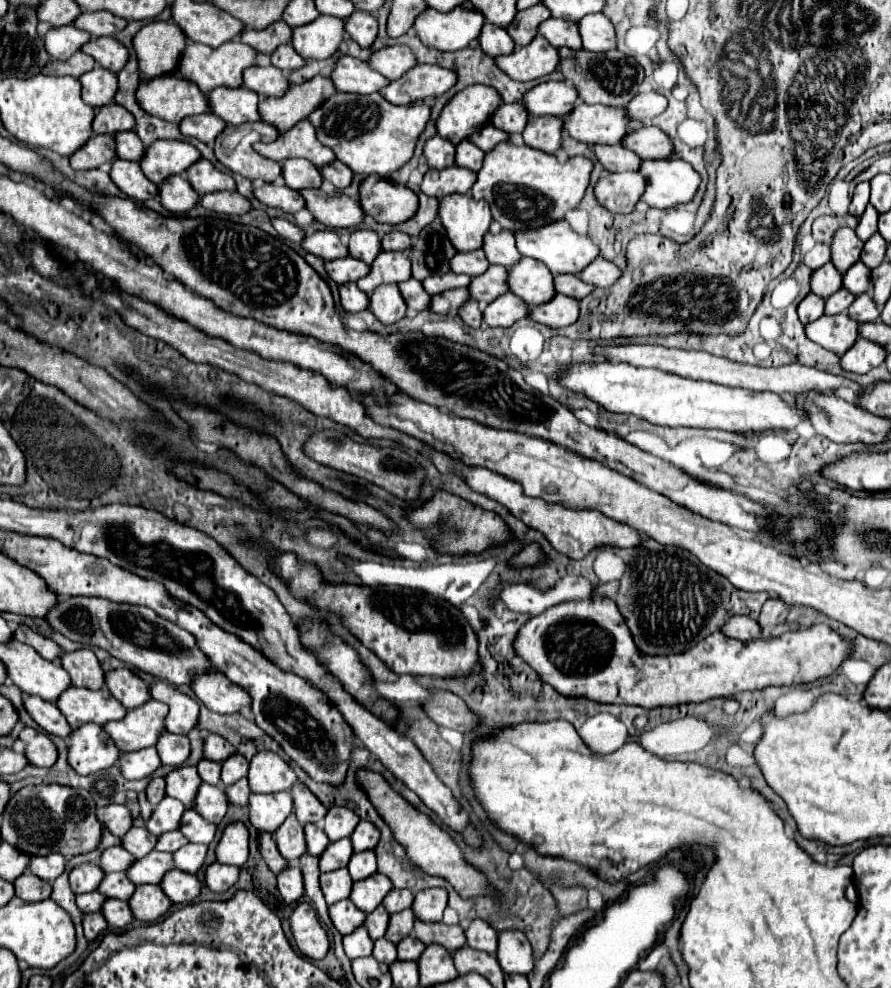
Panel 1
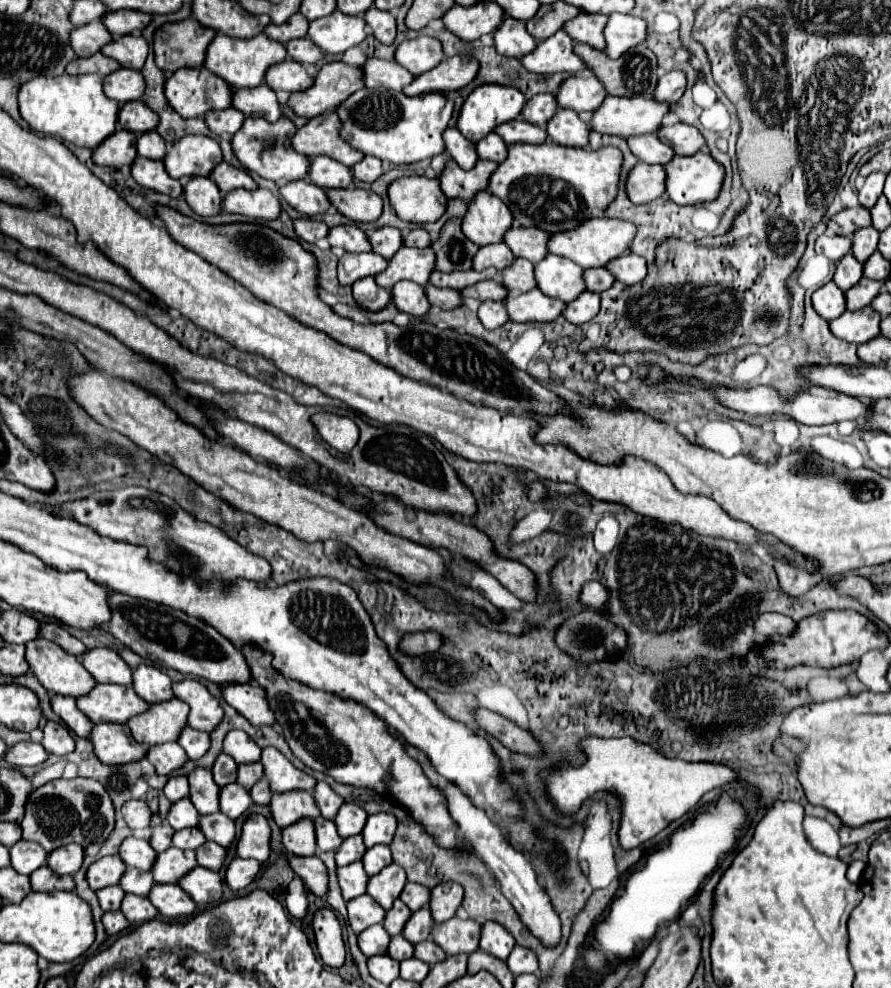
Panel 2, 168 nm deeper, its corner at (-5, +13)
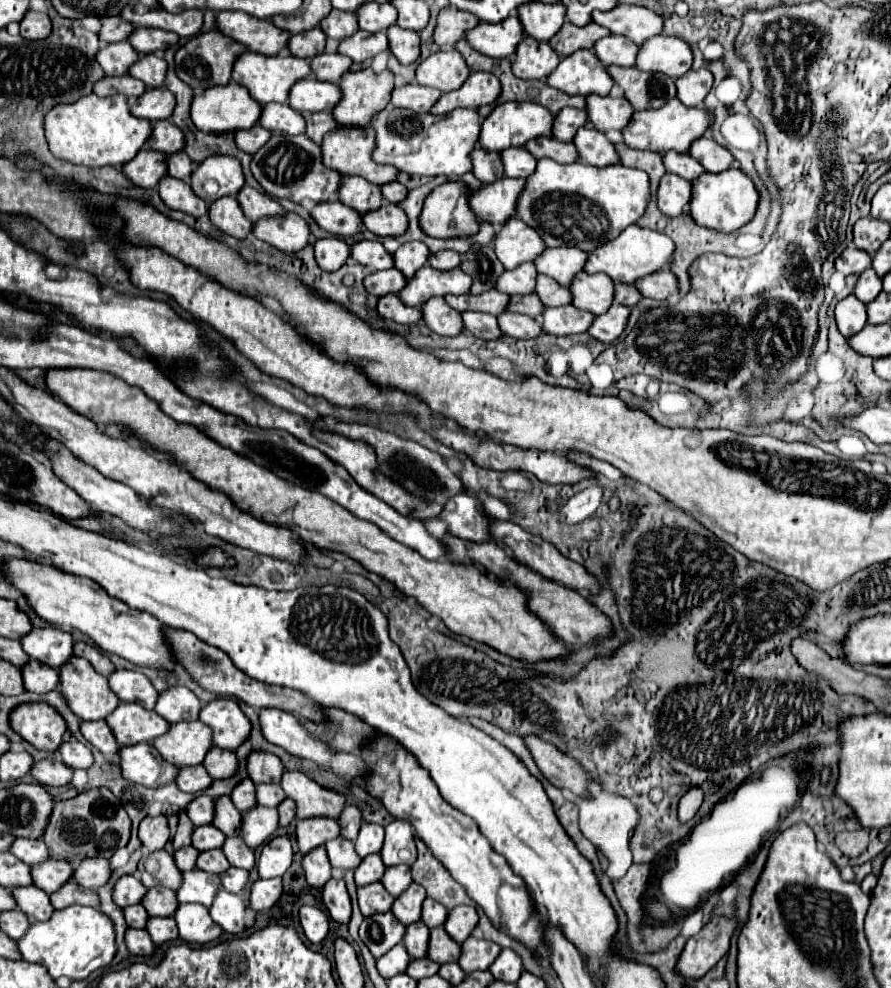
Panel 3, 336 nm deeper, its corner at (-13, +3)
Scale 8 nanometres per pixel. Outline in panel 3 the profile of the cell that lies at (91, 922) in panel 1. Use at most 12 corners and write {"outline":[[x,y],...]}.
{"outline":[[145,929],[125,931],[133,955],[151,955],[155,947]]}

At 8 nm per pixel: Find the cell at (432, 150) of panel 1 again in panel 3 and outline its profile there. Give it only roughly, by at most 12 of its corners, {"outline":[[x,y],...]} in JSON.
{"outline":[[471,153],[473,175],[481,183],[503,177],[499,153]]}

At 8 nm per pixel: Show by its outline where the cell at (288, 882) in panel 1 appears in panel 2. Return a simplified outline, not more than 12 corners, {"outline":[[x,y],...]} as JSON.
{"outline":[[299,877],[289,883],[285,905],[291,917],[305,919],[307,887]]}

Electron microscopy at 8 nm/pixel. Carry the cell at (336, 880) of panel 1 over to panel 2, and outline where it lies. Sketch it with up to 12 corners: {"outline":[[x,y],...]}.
{"outline":[[361,861],[339,867],[345,901],[367,893]]}

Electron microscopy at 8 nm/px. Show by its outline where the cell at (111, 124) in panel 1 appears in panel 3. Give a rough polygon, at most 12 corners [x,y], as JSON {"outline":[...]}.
{"outline":[[153,121],[145,149],[177,153],[183,133],[171,121]]}

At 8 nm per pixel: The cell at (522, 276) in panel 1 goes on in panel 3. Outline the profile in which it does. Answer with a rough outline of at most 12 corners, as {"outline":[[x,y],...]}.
{"outline":[[579,271],[567,287],[573,307],[601,315],[613,303],[607,275]]}

